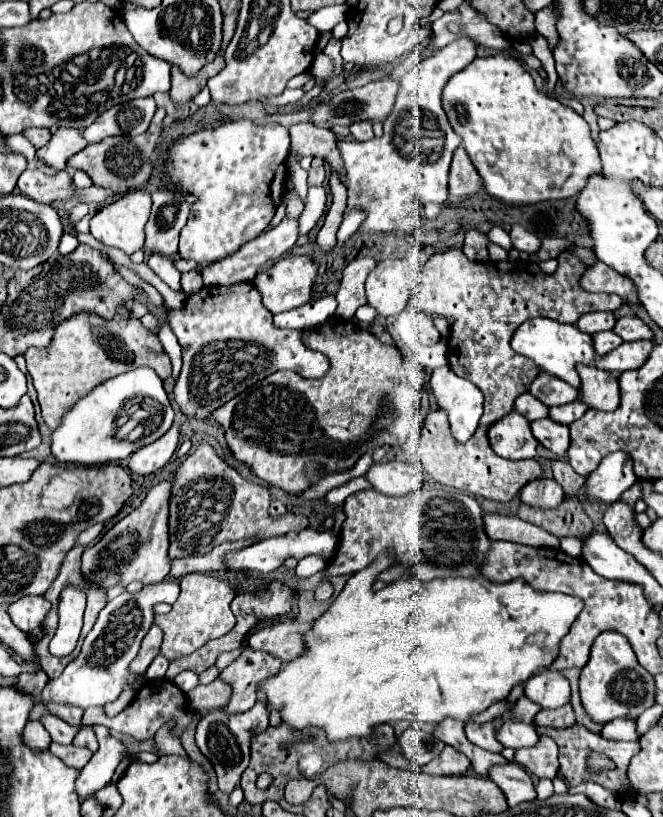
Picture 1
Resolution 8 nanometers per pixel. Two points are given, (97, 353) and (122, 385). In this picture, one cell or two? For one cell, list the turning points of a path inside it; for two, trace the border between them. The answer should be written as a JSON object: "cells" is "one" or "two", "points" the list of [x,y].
{"cells":"two","points":[[92,391],[96,386],[106,382],[106,380],[111,380],[116,376],[125,374],[132,367],[141,367],[142,365]]}

